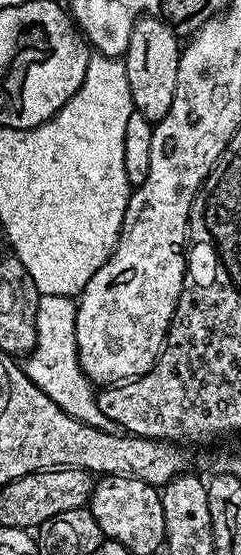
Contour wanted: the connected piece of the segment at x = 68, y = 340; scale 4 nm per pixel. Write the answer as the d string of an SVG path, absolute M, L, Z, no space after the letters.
M41 295L36 310L36 345L26 358L24 369L32 383L38 385L39 389L42 389L47 397L51 397L68 416L75 417L80 423L98 428L101 432L116 435L120 432L118 423L104 416L98 407L92 383L82 373L75 337L76 316L77 303L72 296Z

